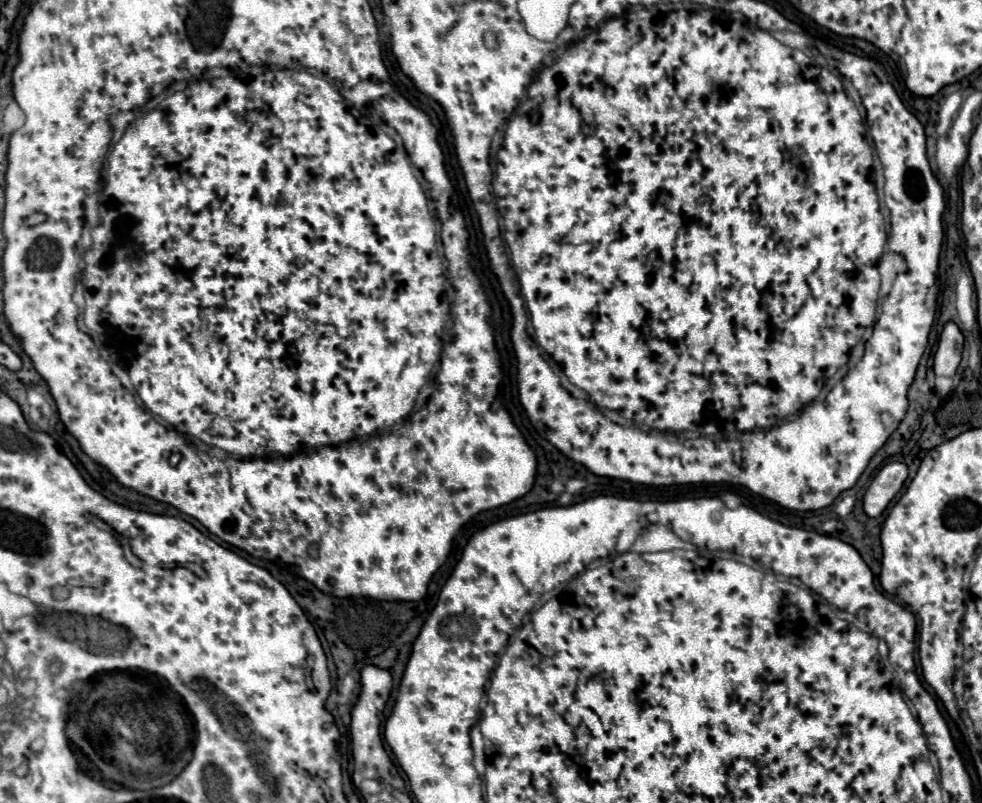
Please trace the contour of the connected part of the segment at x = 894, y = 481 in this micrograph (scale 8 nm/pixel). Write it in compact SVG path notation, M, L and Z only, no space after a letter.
M898 461L886 463L878 471L878 475L874 477L864 495L864 513L868 517L878 517L902 489L906 477L908 477L908 467L904 463Z

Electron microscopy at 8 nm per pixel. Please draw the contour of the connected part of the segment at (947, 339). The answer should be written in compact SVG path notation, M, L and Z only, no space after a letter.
M952 321L946 323L944 331L940 335L940 341L938 341L936 355L934 355L936 375L952 377L956 373L956 367L962 359L962 343L964 343L964 337L962 337L958 325Z

